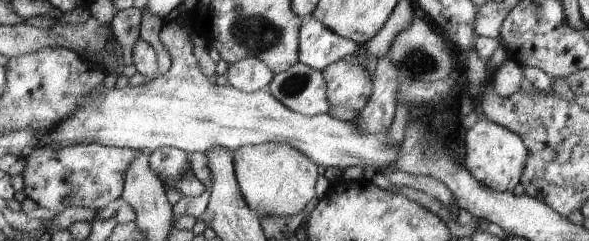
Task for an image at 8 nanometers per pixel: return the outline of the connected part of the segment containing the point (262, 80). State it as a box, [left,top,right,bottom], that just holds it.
[227,56,274,94]

